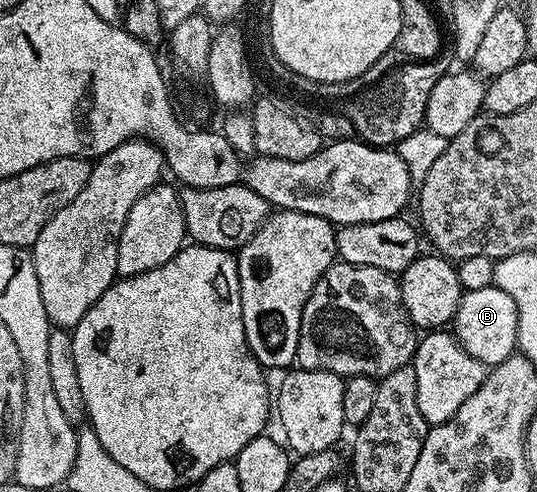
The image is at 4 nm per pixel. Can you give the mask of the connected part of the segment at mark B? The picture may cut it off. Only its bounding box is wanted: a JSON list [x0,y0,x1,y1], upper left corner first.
[451,285,518,368]

